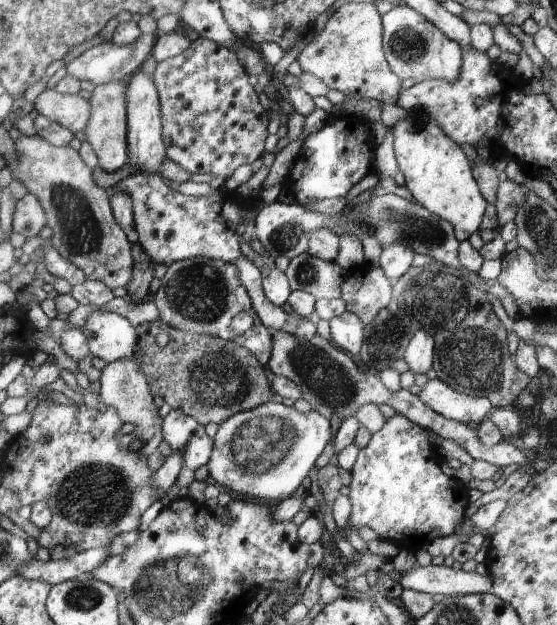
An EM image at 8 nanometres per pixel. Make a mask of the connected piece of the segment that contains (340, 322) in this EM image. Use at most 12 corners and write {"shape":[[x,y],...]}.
{"shape":[[358,315],[329,322],[331,342],[357,358],[364,343]]}

